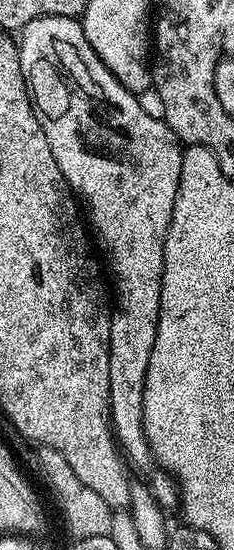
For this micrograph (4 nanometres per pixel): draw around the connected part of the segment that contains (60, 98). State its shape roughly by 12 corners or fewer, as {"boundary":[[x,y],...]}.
{"boundary":[[80,18],[19,31],[54,160],[116,277],[109,417],[135,469],[182,143]]}

